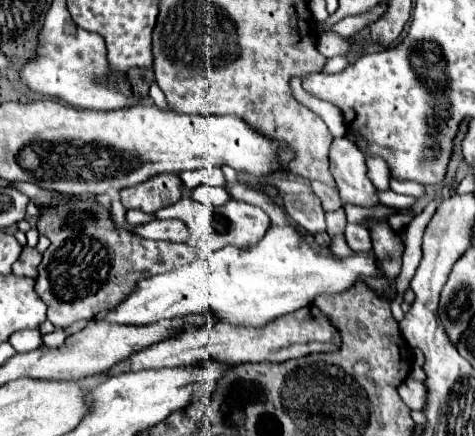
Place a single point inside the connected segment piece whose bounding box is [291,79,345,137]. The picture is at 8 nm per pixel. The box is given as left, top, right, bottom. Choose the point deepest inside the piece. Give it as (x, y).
(328, 112)

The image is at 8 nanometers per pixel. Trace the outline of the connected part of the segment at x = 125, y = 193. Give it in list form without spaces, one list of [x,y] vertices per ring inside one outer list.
[[[163,173],[147,179],[147,183],[121,189],[119,195],[125,209],[155,213],[157,209],[175,203],[183,195],[183,189],[179,187],[179,177],[175,173]]]

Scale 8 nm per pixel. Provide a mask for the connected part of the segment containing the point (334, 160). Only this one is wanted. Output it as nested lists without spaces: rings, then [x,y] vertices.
[[[333,139],[329,161],[343,203],[355,203],[361,207],[383,205],[377,187],[367,177],[365,157],[353,141]]]

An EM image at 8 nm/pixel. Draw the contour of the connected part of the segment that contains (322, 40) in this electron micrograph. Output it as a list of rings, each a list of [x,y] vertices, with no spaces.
[[[322,33],[317,41],[317,49],[326,58],[345,56],[350,47],[346,38],[336,33]]]

